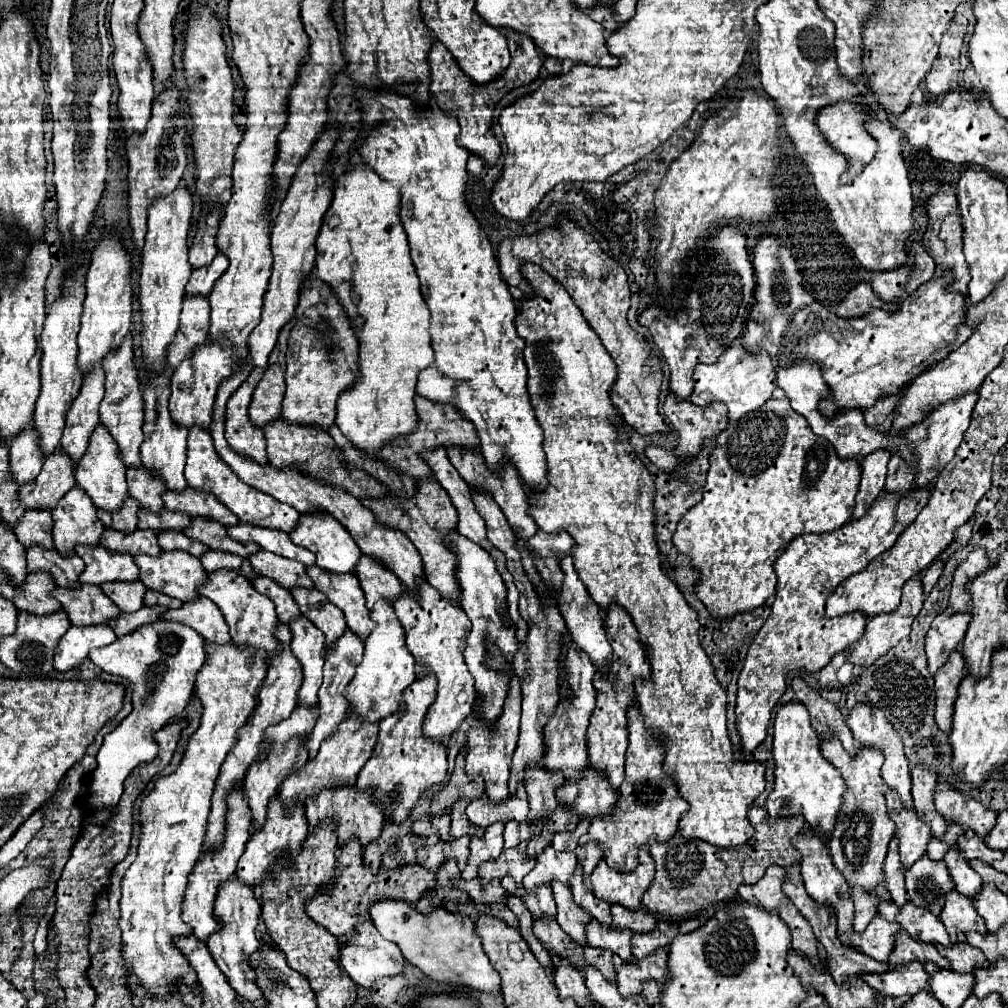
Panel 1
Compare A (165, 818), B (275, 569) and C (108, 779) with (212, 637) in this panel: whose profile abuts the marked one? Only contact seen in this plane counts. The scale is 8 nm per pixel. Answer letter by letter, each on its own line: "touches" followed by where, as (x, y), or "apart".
A: touches (218, 644)
B: apart
C: touches (187, 626)

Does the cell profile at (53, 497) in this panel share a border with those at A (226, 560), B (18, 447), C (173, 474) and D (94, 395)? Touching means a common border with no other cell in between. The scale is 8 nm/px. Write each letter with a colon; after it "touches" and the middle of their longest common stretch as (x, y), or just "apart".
A: apart
B: touches (36, 476)
C: apart
D: touches (66, 454)

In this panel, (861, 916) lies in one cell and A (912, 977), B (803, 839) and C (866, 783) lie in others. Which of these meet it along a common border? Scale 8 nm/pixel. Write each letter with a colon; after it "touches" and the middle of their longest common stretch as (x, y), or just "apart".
A: apart
B: touches (853, 908)
C: touches (866, 890)

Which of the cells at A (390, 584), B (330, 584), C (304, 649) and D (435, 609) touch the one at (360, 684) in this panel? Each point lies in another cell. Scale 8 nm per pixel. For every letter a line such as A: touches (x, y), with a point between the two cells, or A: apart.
A: touches (381, 599)
B: touches (372, 621)
C: apart
D: touches (405, 639)

